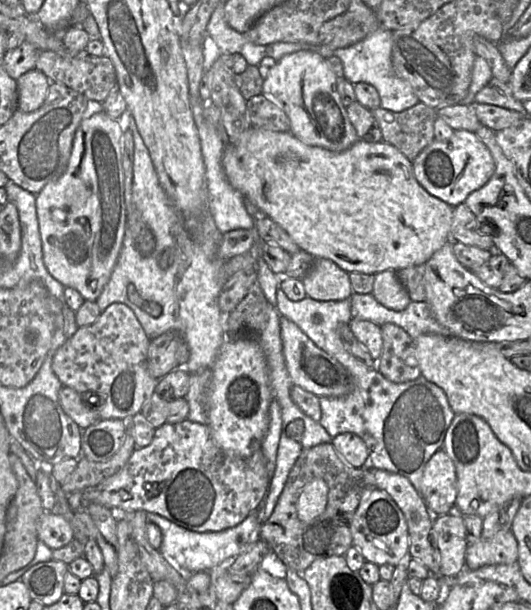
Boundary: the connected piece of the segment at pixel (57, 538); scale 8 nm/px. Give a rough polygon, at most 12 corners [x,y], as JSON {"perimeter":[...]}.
{"perimeter":[[46,511],[38,538],[55,550],[74,533],[66,518]]}

